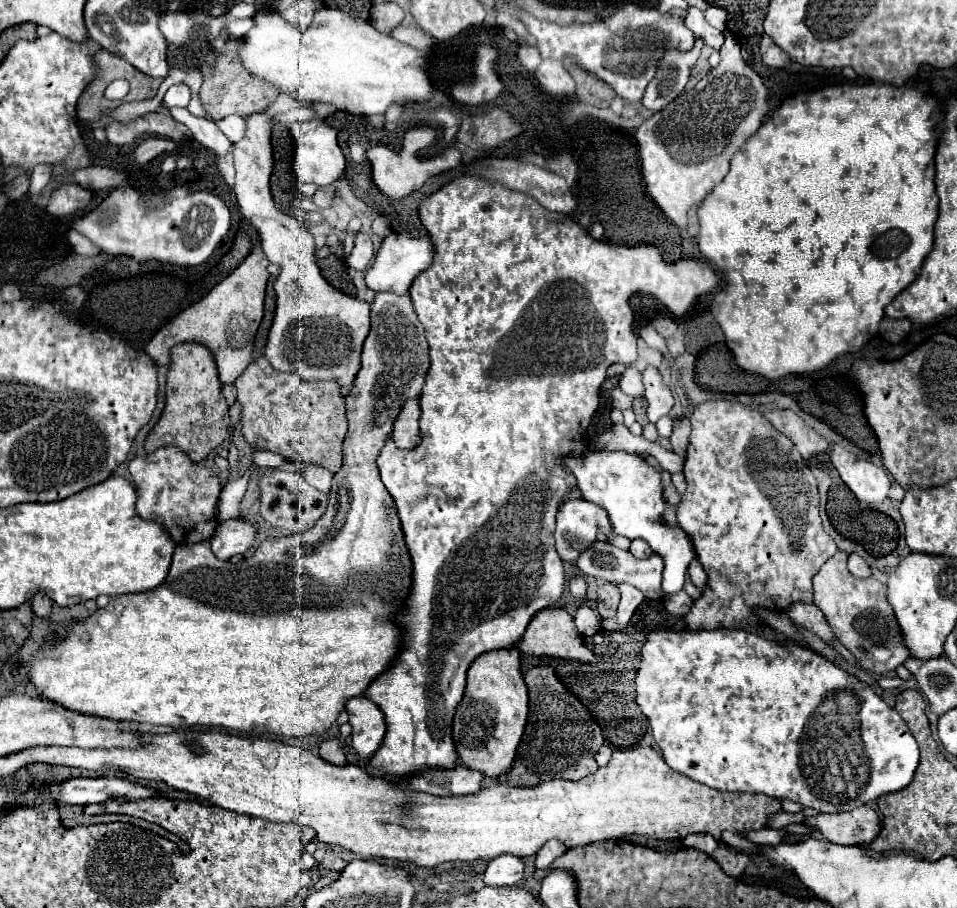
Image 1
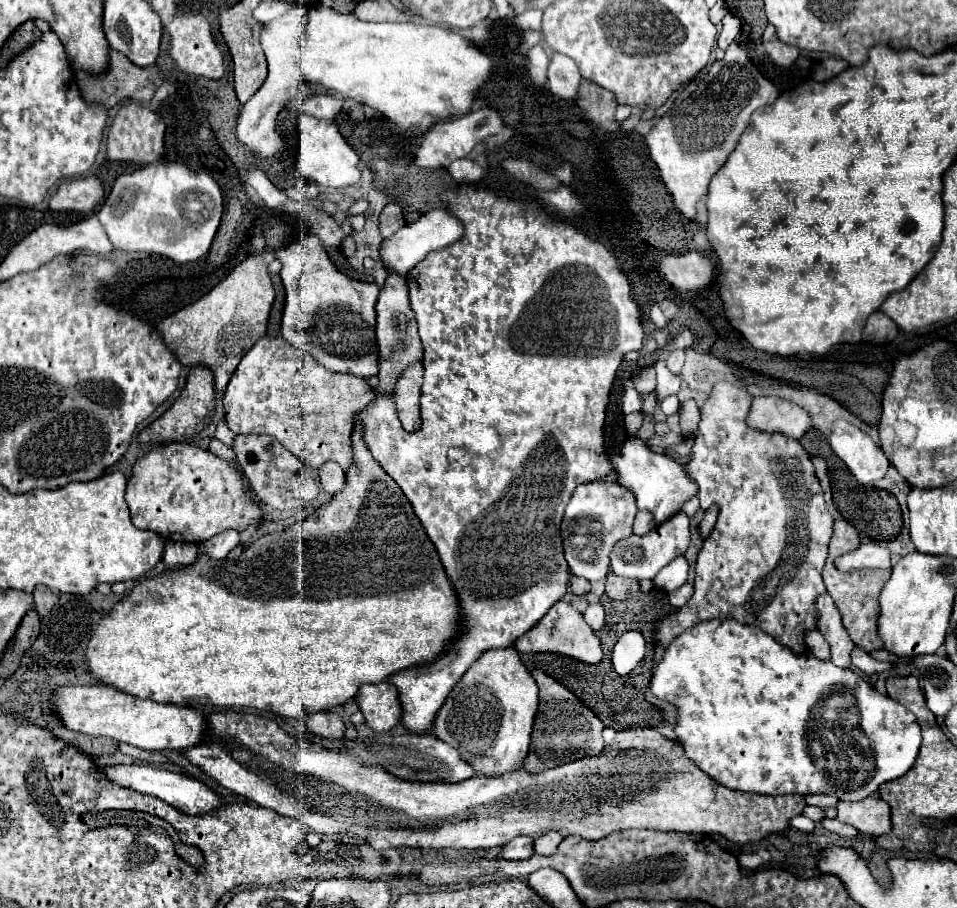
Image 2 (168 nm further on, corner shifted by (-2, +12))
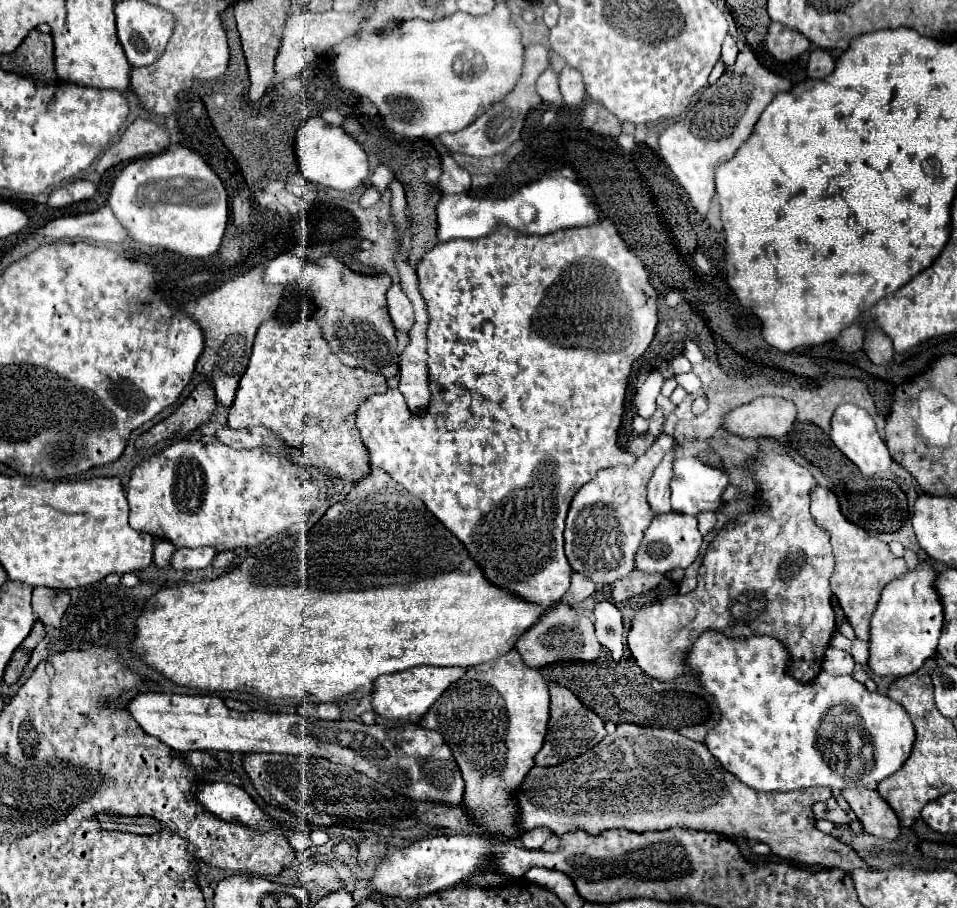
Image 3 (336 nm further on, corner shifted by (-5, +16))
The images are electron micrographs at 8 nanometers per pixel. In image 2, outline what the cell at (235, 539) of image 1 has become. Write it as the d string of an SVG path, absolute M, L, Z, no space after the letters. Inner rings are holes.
M228 530L228 532L222 532L222 534L202 542L200 544L200 552L206 554L208 558L212 558L212 560L222 560L222 558L226 558L226 554L234 546L238 546L238 542L240 542L240 534Z

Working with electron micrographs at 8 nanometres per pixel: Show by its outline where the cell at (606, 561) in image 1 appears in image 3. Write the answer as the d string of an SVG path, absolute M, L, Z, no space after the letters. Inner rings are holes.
M677 512L655 516L643 536L643 544L639 544L639 552L635 552L635 568L651 574L667 574L673 568L687 568L697 558L701 542L703 536L697 530L695 516L683 516Z

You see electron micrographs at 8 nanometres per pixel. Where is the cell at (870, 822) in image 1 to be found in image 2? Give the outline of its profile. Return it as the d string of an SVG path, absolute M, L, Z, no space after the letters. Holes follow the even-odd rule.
M864 798L858 802L840 802L838 820L854 826L862 834L882 836L892 830L890 806L880 798Z

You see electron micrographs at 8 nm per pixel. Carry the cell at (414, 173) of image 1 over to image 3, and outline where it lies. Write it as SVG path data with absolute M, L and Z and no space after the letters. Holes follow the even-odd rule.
M529 44L529 46L525 46L525 64L527 64L527 68L523 70L525 74L519 80L519 84L513 88L513 92L509 92L499 104L493 104L483 116L479 116L479 120L471 122L467 128L459 130L455 134L437 136L435 142L439 146L447 148L447 152L459 152L459 154L475 156L475 158L493 156L493 154L499 154L499 152L507 150L519 138L527 112L541 102L539 94L535 92L535 80L547 68L547 64L551 64L549 50L545 46L541 46L541 44Z

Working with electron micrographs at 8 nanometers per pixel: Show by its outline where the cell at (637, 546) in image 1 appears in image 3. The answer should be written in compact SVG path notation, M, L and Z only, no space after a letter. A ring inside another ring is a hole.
M671 448L663 462L657 466L657 470L653 472L653 478L649 480L649 486L647 486L647 502L649 502L649 508L655 516L659 514L667 514L671 510L671 504L669 504L669 482L671 482L671 462L673 462L673 450Z

